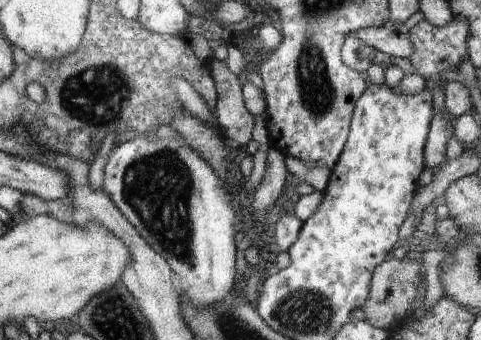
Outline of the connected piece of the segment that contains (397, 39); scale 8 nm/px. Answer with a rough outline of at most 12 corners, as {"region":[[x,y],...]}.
{"region":[[362,28],[358,38],[390,57],[410,58],[414,48],[394,28]]}

